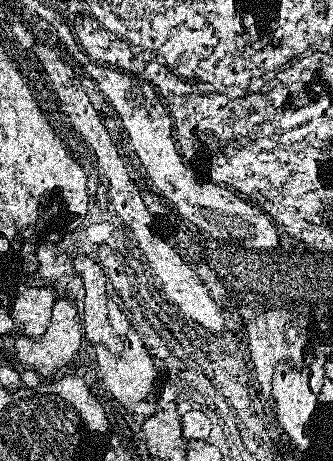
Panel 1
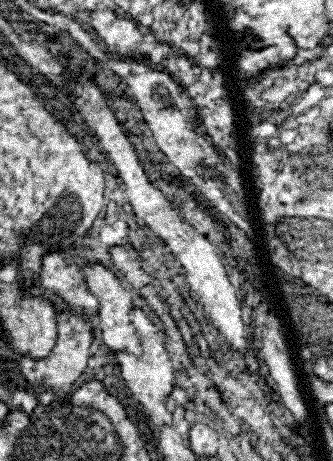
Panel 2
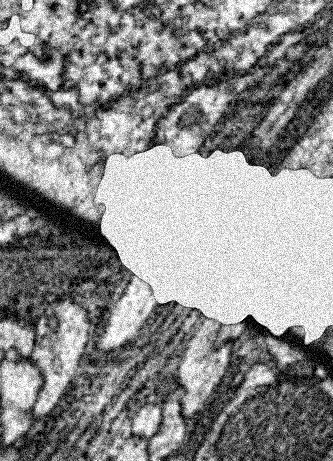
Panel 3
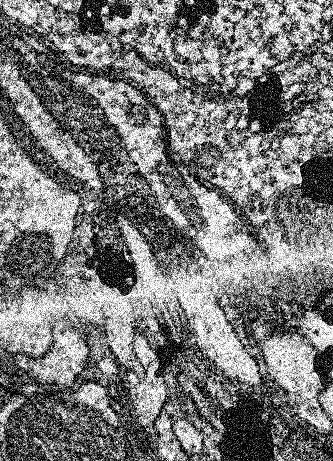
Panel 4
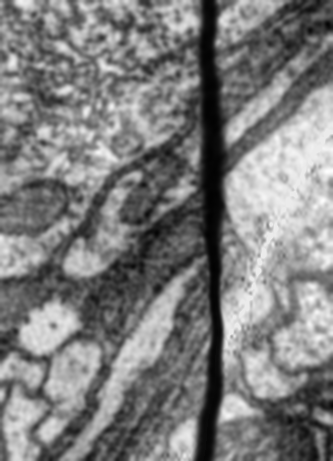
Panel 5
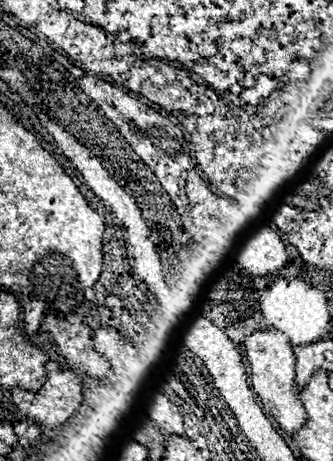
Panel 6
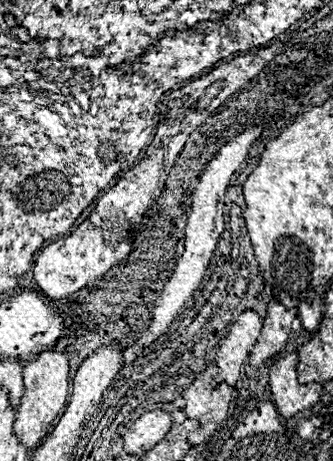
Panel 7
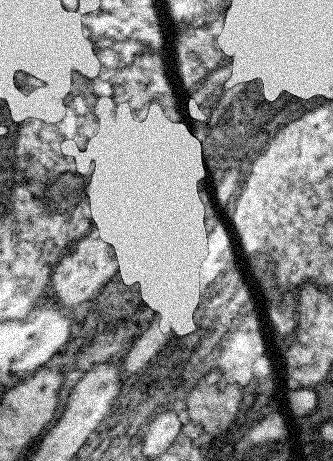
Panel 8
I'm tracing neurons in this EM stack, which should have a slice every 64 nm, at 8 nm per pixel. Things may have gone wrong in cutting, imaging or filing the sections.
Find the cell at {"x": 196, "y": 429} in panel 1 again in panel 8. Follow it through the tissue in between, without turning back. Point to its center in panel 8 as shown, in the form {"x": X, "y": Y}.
{"x": 163, "y": 432}

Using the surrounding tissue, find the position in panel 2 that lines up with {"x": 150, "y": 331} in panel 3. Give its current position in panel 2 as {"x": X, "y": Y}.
{"x": 210, "y": 347}

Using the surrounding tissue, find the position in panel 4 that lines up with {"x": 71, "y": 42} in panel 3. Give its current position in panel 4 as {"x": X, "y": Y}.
{"x": 247, "y": 39}

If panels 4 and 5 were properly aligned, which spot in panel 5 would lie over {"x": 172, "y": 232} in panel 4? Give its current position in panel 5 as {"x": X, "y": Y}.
{"x": 167, "y": 225}

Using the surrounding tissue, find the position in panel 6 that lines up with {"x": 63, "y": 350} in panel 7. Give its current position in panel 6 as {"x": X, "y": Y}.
{"x": 255, "y": 338}

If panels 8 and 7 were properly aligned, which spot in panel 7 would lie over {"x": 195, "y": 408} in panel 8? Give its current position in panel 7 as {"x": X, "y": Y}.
{"x": 190, "y": 409}

